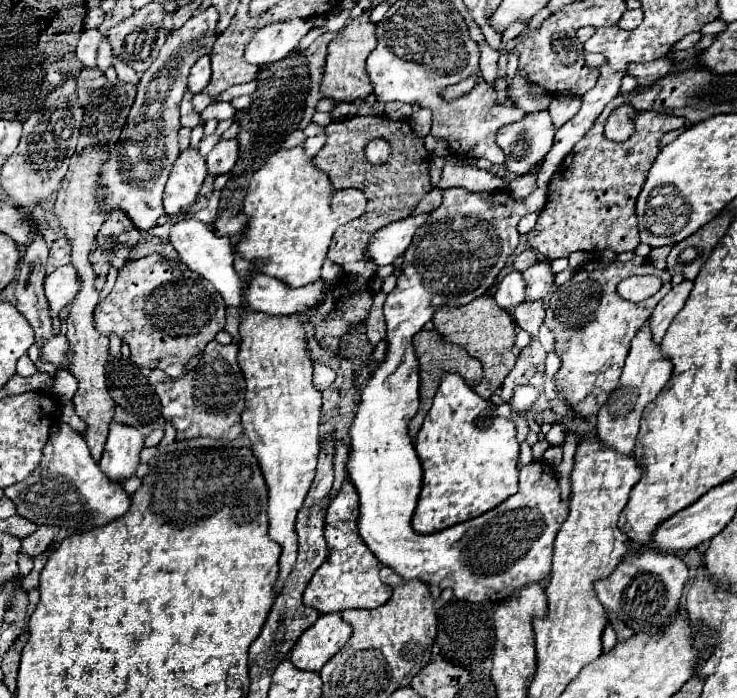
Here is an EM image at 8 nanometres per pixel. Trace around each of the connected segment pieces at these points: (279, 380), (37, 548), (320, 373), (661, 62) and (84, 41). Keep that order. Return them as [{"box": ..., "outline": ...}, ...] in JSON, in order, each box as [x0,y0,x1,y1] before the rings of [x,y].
[{"box":[238,310,322,582],"outline":[[[244,310],[246,316],[242,318],[242,324],[240,324],[240,332],[242,332],[242,342],[240,342],[240,354],[238,354],[238,362],[240,362],[240,368],[244,372],[244,378],[246,378],[246,408],[242,412],[242,434],[248,436],[250,444],[252,444],[252,452],[260,464],[260,470],[262,470],[262,476],[266,480],[266,486],[268,486],[268,518],[270,518],[270,526],[268,526],[268,536],[280,544],[282,548],[282,554],[278,558],[278,566],[280,566],[280,572],[278,572],[278,578],[276,582],[286,582],[288,574],[292,572],[294,564],[296,564],[296,532],[294,532],[294,524],[296,524],[296,516],[298,516],[298,510],[302,508],[304,504],[304,498],[312,486],[312,480],[314,480],[314,474],[316,474],[316,462],[318,462],[318,452],[320,452],[320,416],[322,416],[322,396],[320,392],[312,386],[312,362],[310,362],[310,354],[306,350],[306,336],[304,336],[304,326],[302,326],[302,320],[298,318],[292,318],[292,316],[268,316],[268,314],[260,314],[260,312],[252,312],[252,310]]]},{"box":[20,528,60,558],"outline":[[[38,528],[32,536],[26,536],[26,540],[22,540],[20,550],[34,558],[34,556],[42,554],[44,550],[48,550],[48,546],[58,536],[58,532],[60,532],[60,528]]]},{"box":[313,362,336,390],"outline":[[[313,362],[313,384],[320,390],[326,390],[330,386],[330,382],[335,380],[335,376],[336,374],[331,368],[326,368],[320,362]]]},{"box":[626,58,672,86],"outline":[[[658,58],[644,64],[630,64],[630,68],[626,68],[626,74],[634,76],[638,80],[638,86],[648,86],[658,78],[662,78],[664,74],[668,74],[670,68],[672,64],[668,58]]]},{"box":[76,30,102,68],"outline":[[[84,30],[78,46],[76,46],[76,56],[80,58],[80,62],[88,68],[96,66],[96,54],[98,54],[98,46],[102,42],[102,34],[98,30]]]}]

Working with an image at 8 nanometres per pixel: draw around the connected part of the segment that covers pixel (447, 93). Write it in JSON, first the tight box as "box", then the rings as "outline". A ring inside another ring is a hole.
{"box":[442,74,478,100],"outline":[[[474,74],[474,76],[468,76],[468,80],[460,80],[458,84],[452,84],[452,86],[446,86],[444,90],[442,90],[442,98],[444,100],[458,100],[458,98],[462,98],[466,92],[470,92],[470,88],[474,88],[476,84],[478,84],[478,74]]]}

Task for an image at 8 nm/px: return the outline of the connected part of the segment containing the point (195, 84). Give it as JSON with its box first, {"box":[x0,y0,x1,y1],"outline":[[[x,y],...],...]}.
{"box":[188,56,210,94],"outline":[[[202,56],[190,70],[188,76],[188,90],[198,94],[210,82],[210,56]]]}

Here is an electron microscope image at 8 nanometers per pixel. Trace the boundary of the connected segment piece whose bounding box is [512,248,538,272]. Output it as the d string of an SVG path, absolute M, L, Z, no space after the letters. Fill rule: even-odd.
M526 248L524 252L520 252L516 258L514 258L514 262L512 262L512 266L514 266L514 270L524 270L524 268L528 268L528 266L532 266L534 262L538 260L538 254L534 252L534 250L530 250L530 248Z

